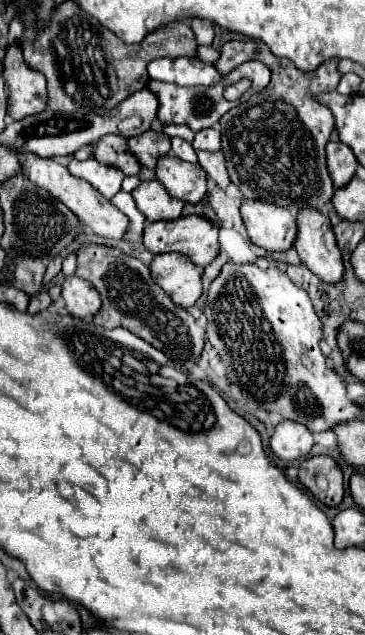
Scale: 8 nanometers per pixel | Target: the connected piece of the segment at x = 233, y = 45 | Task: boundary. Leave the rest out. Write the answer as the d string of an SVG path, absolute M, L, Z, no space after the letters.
M228 41L220 49L216 69L220 73L232 71L240 63L258 59L272 71L268 91L264 89L258 101L246 101L230 109L222 119L222 151L232 183L246 199L268 201L280 207L298 205L322 209L332 201L336 191L326 167L326 143L334 129L334 115L328 107L314 103L314 95L334 91L340 73L338 59L324 61L316 71L300 71L290 59L272 55L264 41Z

